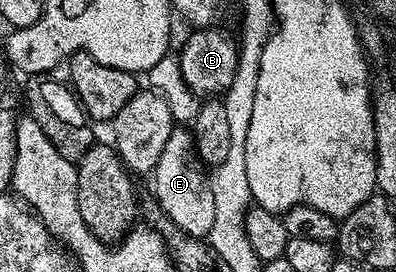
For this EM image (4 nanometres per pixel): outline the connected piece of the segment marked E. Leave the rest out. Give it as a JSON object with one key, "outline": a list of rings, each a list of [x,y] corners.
{"outline":[[[183,125],[171,129],[168,142],[158,156],[151,174],[153,191],[159,209],[183,234],[198,239],[206,238],[214,222],[214,198],[210,176],[196,151],[194,132]]]}

